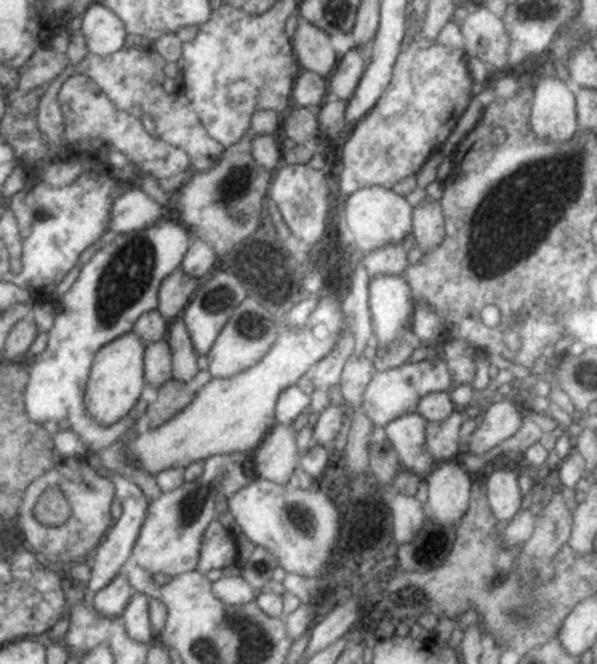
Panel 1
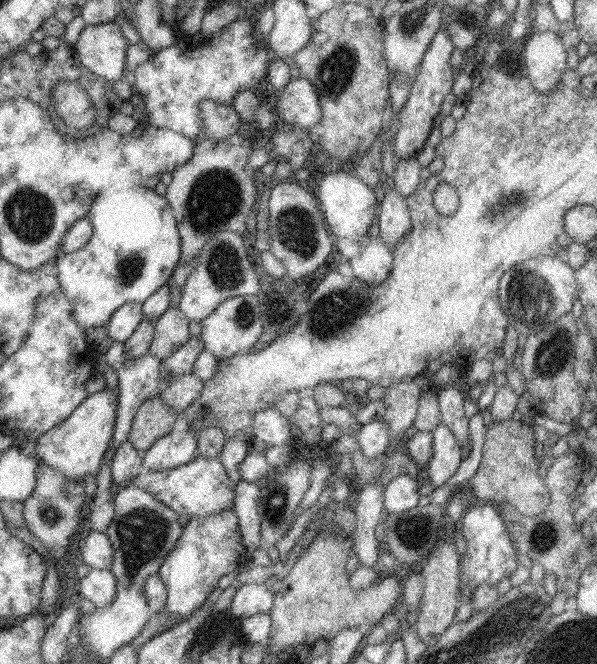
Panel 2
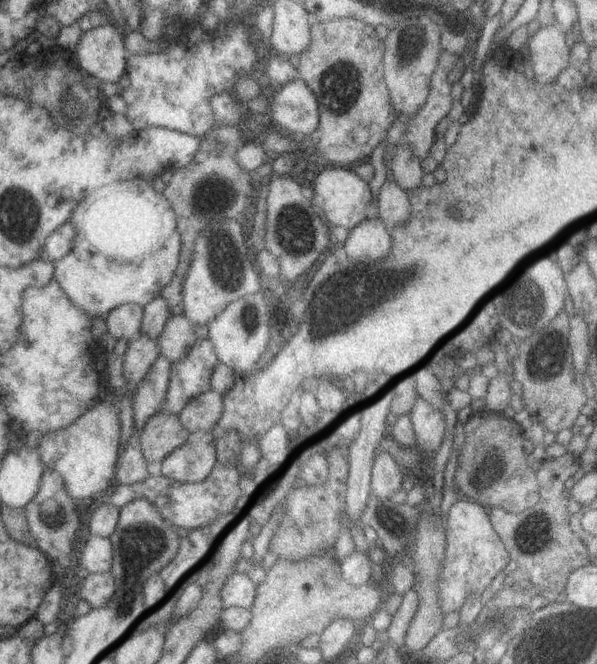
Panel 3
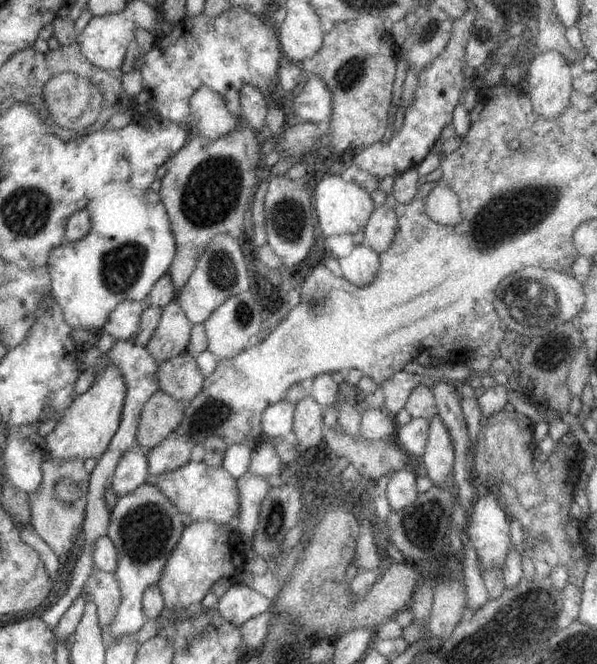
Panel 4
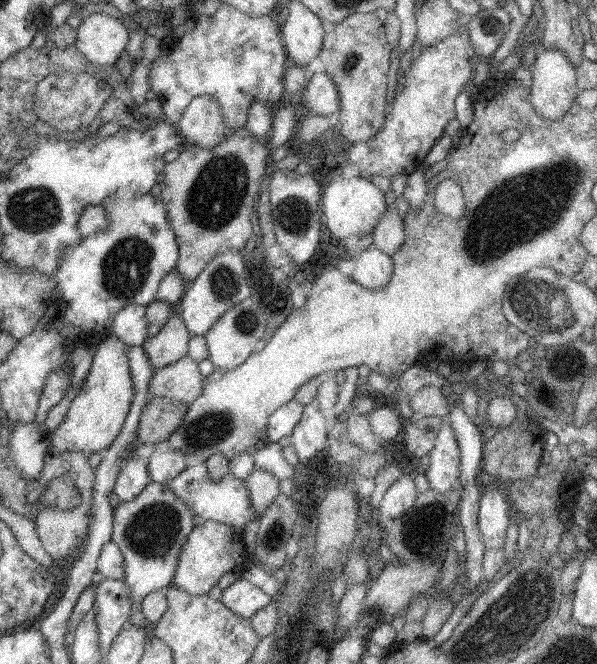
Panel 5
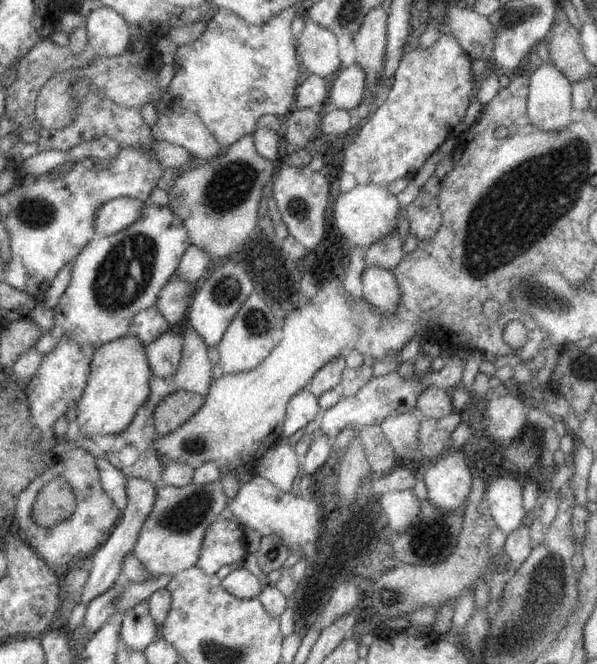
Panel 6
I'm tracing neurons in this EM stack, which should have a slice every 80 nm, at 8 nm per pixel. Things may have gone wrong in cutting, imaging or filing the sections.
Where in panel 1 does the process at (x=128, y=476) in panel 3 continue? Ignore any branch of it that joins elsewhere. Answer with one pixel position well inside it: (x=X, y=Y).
(x=118, y=544)

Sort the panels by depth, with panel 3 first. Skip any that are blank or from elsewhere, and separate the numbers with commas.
3, 2, 4, 5, 6, 1

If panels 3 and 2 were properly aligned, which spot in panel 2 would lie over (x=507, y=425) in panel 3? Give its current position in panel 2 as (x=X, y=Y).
(x=513, y=427)

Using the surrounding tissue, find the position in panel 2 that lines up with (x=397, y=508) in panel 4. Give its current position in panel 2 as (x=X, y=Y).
(x=397, y=516)

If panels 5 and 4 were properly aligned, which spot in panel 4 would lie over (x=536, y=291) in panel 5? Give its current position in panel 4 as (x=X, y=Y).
(x=529, y=289)

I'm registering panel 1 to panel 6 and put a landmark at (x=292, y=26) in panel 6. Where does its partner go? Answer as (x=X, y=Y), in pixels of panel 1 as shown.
(x=285, y=19)

